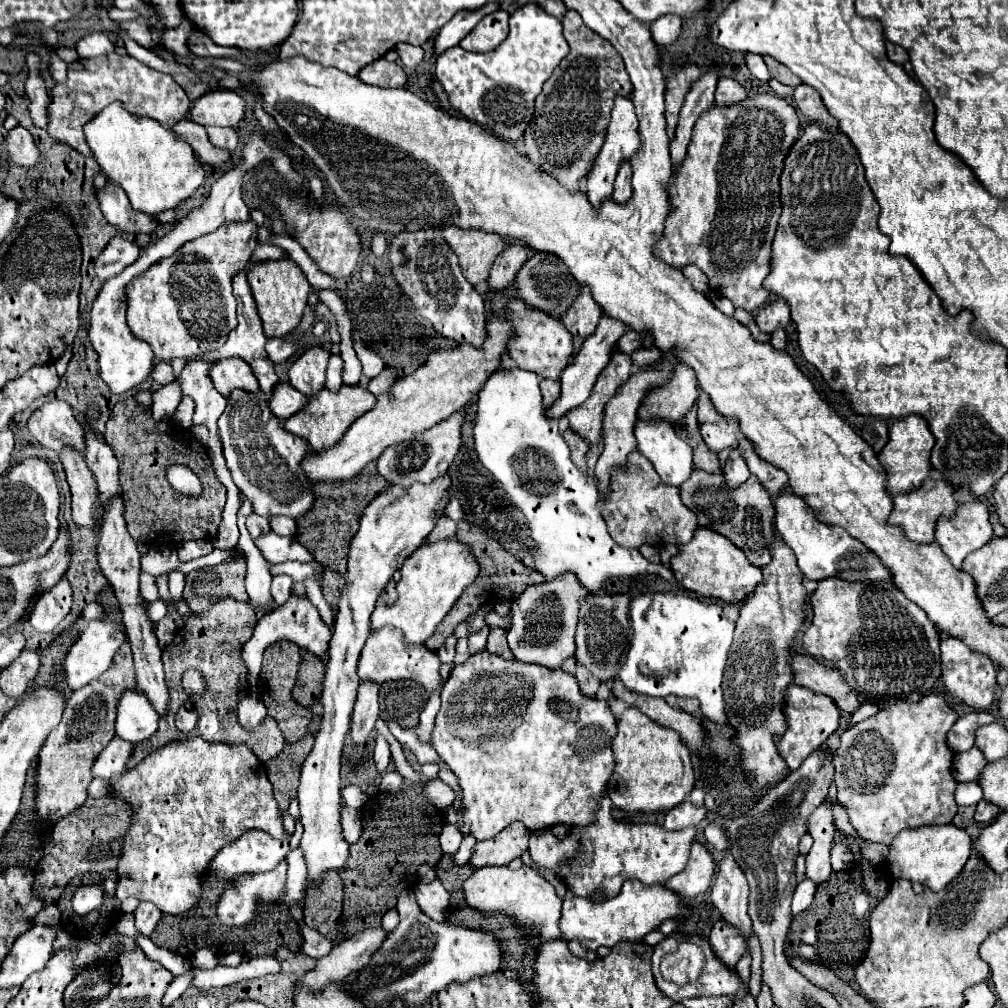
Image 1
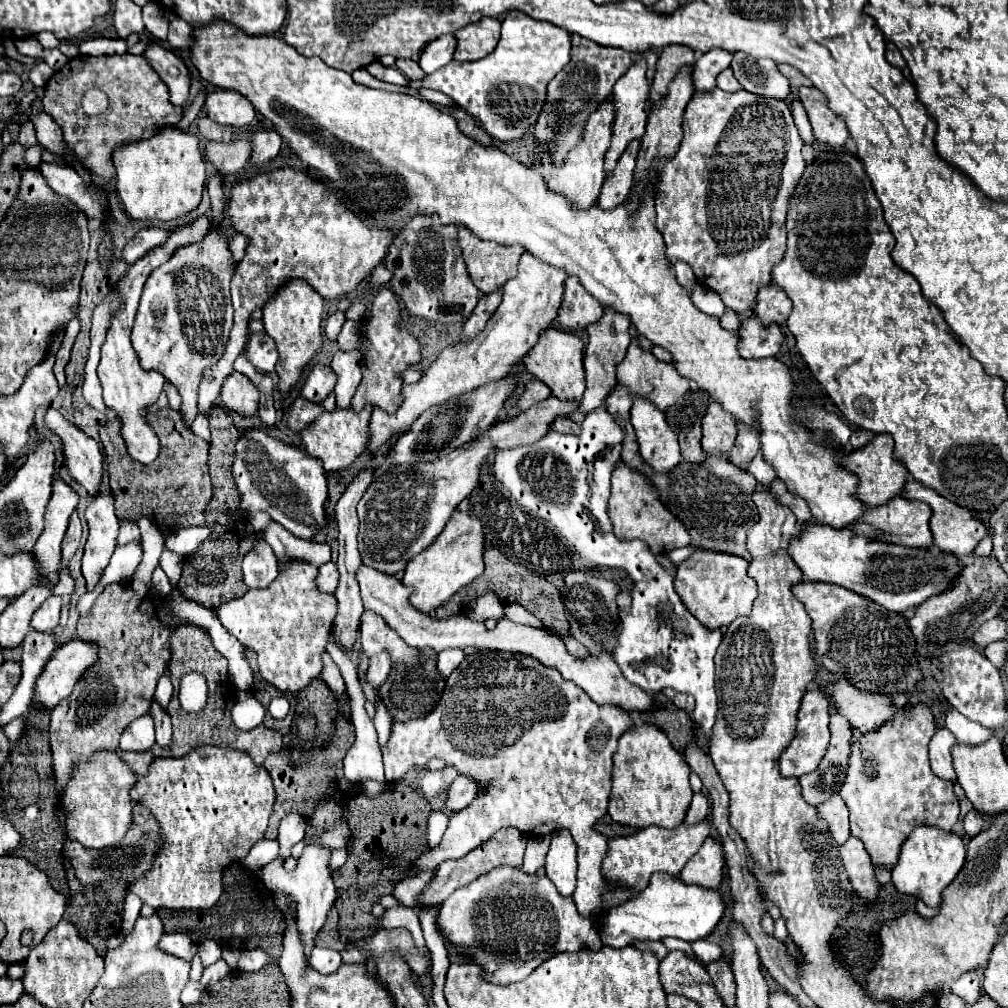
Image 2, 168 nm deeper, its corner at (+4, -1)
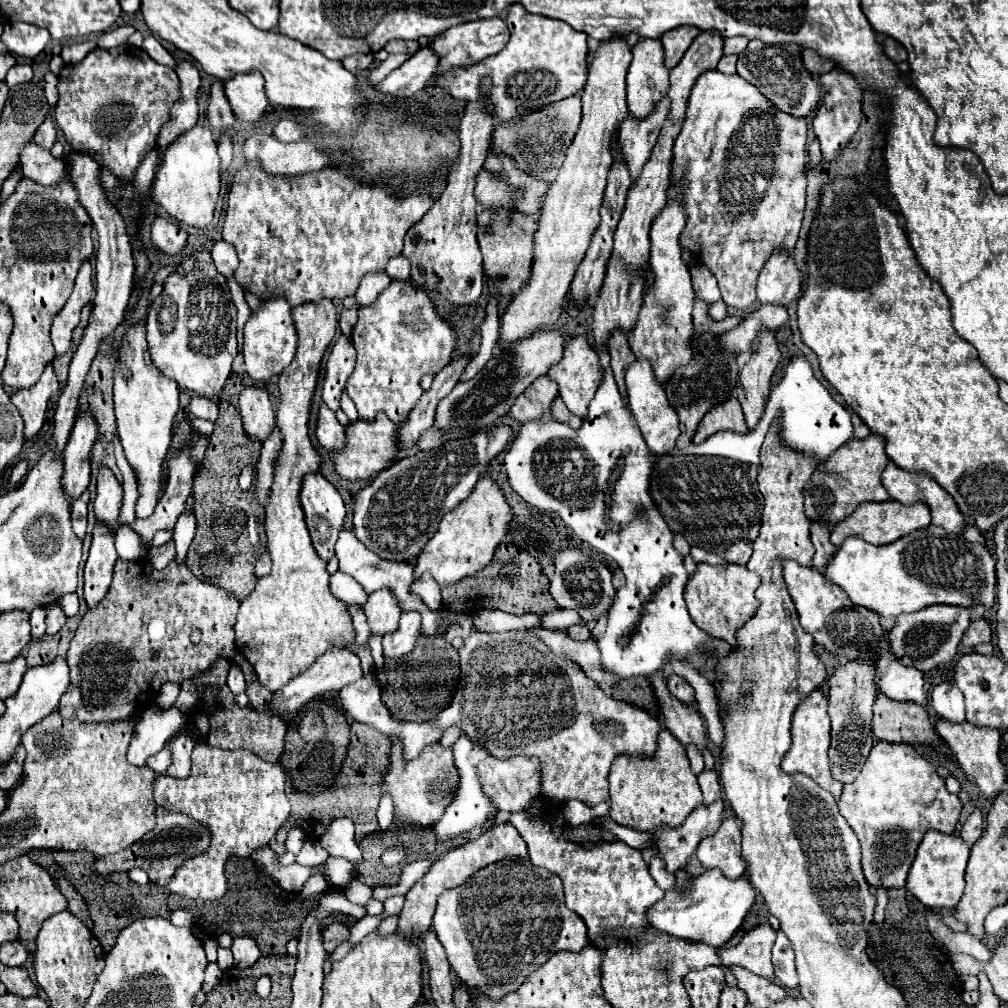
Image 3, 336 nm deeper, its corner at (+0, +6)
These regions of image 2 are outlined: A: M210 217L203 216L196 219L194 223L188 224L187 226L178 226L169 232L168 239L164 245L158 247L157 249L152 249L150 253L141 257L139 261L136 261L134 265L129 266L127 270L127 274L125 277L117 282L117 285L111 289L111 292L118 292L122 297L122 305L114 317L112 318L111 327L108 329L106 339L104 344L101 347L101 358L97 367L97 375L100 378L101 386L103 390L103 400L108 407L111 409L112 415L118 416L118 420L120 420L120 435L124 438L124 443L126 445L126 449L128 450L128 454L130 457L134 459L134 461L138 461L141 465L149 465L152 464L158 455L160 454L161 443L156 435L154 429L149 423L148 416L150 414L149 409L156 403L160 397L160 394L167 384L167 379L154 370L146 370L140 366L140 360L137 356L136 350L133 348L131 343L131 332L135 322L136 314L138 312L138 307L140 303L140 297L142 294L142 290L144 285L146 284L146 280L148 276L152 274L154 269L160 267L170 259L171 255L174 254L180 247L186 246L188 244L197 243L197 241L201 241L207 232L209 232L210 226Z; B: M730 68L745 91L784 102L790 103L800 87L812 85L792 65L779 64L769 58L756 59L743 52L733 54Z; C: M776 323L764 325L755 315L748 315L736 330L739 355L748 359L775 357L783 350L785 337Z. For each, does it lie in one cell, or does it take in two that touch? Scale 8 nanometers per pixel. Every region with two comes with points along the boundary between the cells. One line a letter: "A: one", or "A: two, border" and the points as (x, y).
A: one
B: two, border (779, 64), (779, 70), (787, 78), (790, 86), (795, 91)
C: one

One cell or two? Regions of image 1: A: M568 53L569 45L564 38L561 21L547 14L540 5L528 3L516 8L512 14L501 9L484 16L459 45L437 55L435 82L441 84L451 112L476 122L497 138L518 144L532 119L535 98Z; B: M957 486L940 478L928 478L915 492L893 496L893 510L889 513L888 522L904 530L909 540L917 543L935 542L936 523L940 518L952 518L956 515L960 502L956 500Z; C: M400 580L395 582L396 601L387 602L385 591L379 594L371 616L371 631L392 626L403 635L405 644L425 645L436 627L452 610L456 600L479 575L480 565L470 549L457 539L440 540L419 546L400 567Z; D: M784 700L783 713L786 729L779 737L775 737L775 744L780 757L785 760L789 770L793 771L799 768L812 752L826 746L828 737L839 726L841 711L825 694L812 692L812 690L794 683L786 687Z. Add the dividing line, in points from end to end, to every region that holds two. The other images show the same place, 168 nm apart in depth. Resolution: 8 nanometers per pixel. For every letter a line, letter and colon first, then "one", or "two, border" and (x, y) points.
A: two, border (511, 14), (508, 19), (507, 35), (494, 49), (486, 52), (472, 52), (458, 45)
B: one
C: one
D: one

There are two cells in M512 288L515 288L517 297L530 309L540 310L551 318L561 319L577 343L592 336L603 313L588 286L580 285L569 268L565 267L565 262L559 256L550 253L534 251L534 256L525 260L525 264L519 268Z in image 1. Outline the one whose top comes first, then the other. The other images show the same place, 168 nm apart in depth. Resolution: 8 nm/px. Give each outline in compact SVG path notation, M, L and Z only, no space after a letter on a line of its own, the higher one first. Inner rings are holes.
M534 251L534 256L525 260L519 268L516 279L512 284L517 297L523 300L530 309L540 310L551 318L561 319L568 311L569 305L576 302L582 285L577 282L565 262L559 256L550 253Z
M582 286L576 302L569 305L561 322L577 343L586 341L595 332L603 310L594 301L588 286Z

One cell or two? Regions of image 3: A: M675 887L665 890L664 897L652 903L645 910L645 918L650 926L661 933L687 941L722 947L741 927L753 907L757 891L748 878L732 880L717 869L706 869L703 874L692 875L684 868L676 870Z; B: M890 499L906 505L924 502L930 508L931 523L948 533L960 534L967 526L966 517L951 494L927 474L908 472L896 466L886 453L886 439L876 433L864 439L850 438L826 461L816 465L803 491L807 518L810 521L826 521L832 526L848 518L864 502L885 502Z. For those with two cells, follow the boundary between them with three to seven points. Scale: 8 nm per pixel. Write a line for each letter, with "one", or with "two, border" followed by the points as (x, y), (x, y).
A: one
B: two, border (890, 460), (881, 474), (881, 483), (891, 498)

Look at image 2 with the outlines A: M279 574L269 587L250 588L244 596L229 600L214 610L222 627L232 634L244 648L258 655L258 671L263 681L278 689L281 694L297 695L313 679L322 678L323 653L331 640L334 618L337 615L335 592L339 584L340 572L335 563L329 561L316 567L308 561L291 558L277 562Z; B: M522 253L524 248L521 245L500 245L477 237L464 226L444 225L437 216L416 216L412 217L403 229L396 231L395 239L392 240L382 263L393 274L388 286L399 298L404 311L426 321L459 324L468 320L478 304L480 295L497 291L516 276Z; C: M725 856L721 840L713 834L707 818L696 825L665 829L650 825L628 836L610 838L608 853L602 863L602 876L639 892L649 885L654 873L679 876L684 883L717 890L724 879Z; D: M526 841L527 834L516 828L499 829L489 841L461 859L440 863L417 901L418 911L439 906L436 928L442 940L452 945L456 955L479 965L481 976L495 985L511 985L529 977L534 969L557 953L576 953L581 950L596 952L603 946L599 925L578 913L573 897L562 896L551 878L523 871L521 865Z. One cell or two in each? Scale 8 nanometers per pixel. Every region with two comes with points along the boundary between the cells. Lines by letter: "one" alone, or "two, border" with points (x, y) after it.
A: two, border (318, 567), (316, 575), (318, 587), (323, 591), (334, 594)
B: two, border (459, 226), (458, 243), (462, 251), (464, 264), (469, 278), (480, 294)
C: two, border (712, 834), (701, 843), (698, 850), (683, 865), (678, 873), (679, 875)
D: two, border (520, 866), (506, 864), (486, 872), (484, 871), (469, 883), (456, 888), (439, 906)

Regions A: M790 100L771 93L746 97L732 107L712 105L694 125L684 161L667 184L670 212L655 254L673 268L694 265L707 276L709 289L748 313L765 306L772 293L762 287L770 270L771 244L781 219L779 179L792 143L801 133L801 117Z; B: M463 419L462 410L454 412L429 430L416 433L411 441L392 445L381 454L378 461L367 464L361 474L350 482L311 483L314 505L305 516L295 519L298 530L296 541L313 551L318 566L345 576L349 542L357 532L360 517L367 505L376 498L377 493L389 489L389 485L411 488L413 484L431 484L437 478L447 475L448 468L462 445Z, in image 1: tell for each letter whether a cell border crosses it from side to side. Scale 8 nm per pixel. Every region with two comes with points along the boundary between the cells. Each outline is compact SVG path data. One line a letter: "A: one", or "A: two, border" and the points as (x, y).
A: one
B: two, border (377, 461), (376, 470), (389, 484)

